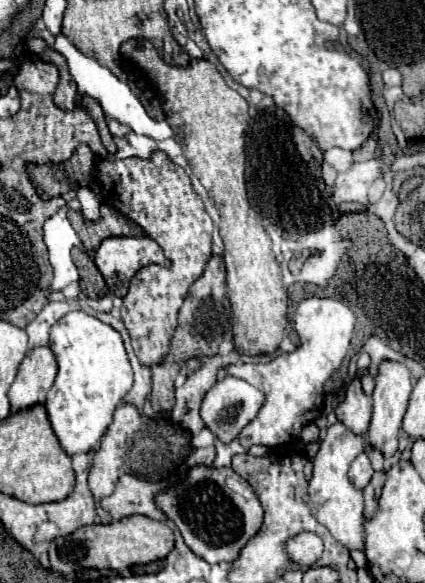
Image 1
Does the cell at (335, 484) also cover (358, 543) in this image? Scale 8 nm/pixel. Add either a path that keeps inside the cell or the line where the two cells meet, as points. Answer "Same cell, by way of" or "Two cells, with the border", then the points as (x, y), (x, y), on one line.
Same cell, by way of (342, 508)

